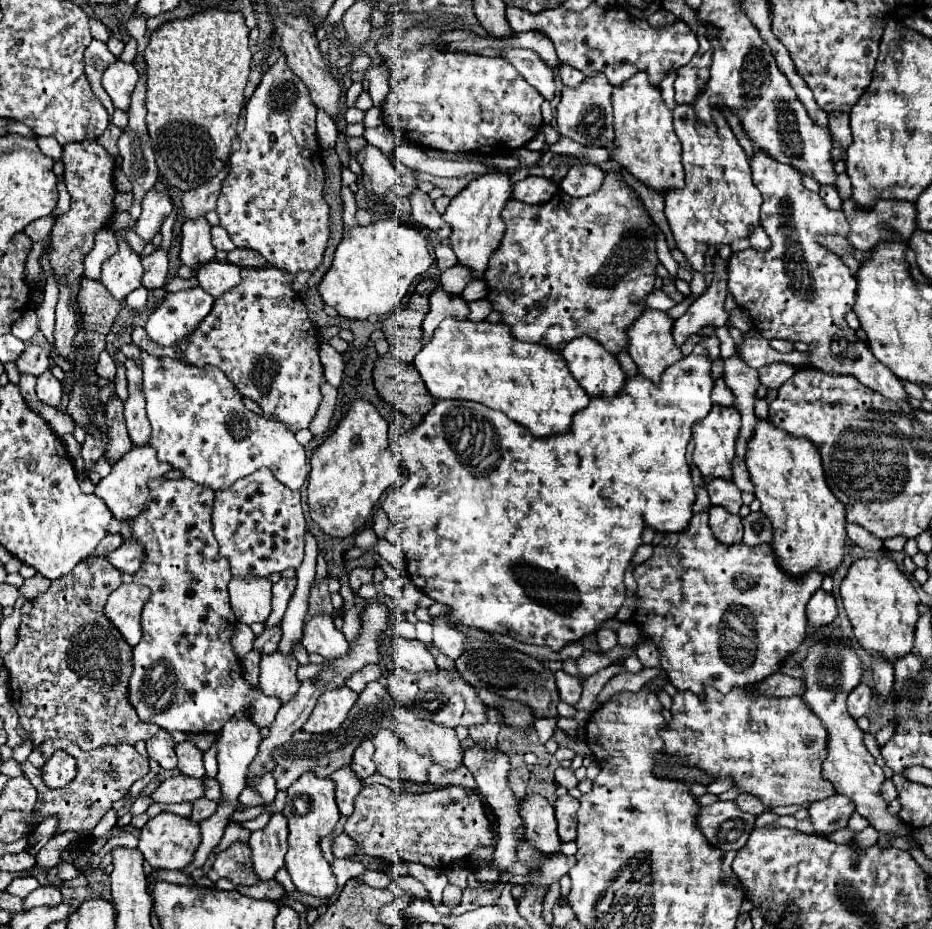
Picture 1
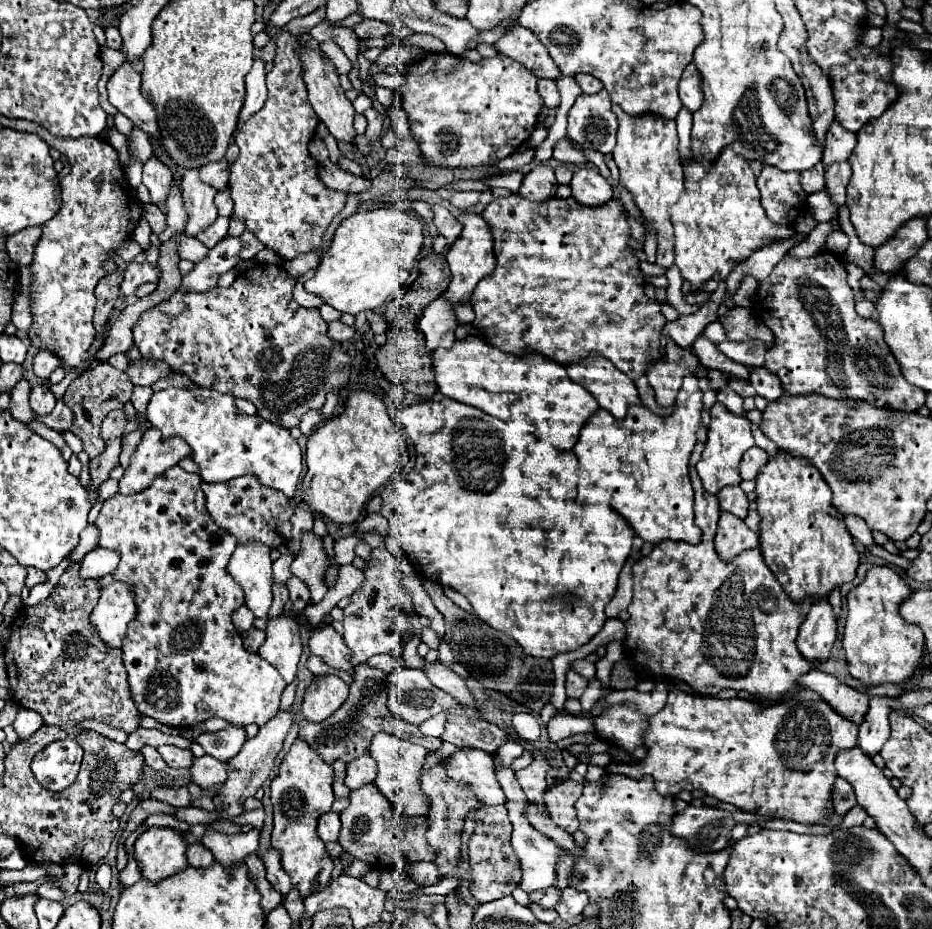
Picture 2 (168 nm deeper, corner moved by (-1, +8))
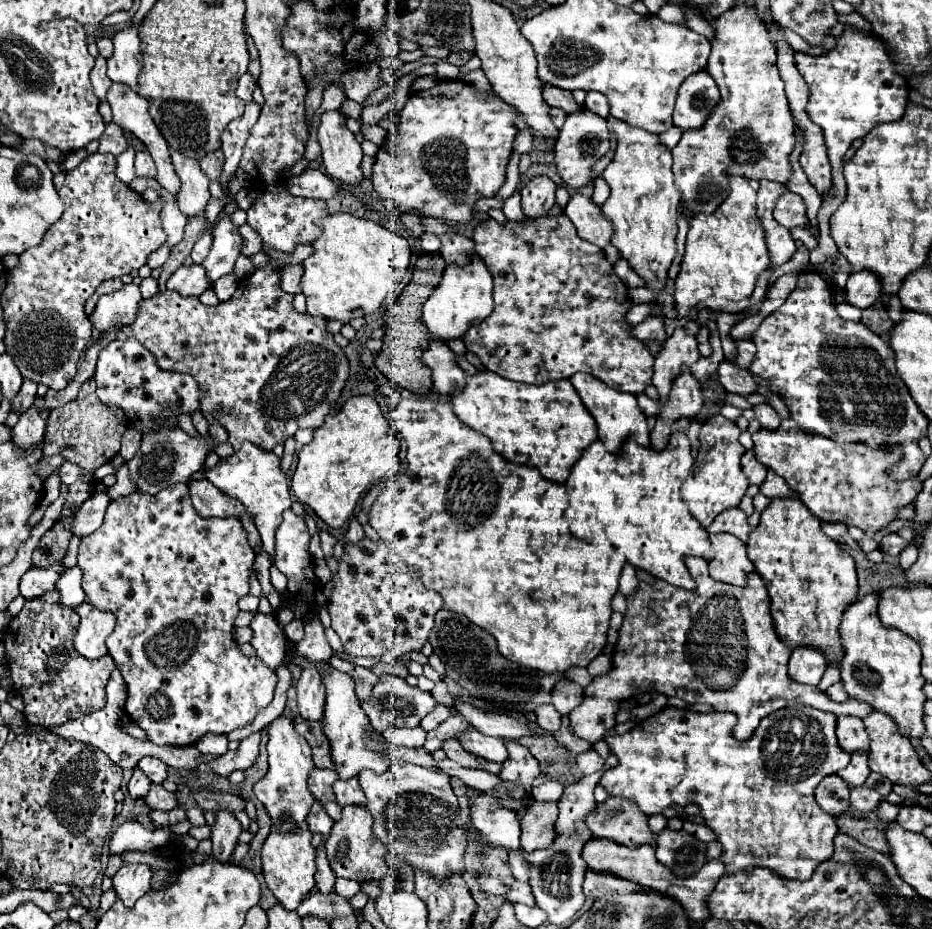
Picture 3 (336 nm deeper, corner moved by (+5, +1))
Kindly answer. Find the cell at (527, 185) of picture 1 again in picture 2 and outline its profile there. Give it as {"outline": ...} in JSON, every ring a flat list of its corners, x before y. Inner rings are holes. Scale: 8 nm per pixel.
{"outline":[[537,165,535,169,531,169,525,177,523,177,523,185,519,189,519,195,527,201,547,201,551,197,555,197,557,191,557,179,551,167,547,165]]}

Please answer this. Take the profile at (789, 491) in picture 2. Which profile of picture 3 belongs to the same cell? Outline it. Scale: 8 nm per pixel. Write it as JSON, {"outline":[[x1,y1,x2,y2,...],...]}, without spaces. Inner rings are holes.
{"outline":[[799,496,771,498,769,506,761,512,759,526,749,534,747,554,749,554,749,560,755,564,755,572,763,578,769,590,771,614,781,640,791,648,797,648,797,646,819,648,827,656,827,662,835,660,839,664,841,614,857,598,857,572,855,572,855,562,851,554,845,552,841,544,831,540,825,532,821,532,821,520,809,512,809,508,801,502]]}

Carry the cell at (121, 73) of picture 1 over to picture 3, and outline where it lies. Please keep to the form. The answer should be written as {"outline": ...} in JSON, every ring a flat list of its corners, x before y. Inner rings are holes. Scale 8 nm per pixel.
{"outline":[[121,82,111,84,111,88,109,88,109,92,107,92,107,102,109,102,111,112,113,112,113,122,119,124,123,130,135,134,135,136,147,146,149,154,153,156,153,160,155,160,155,164,157,164,157,178,155,178,155,180,157,180,167,192,177,194,177,190,179,190,179,178,177,178,177,174,175,174,175,170,173,170,173,166,171,166,169,146,167,146,167,142,165,142,165,138,161,136,161,132,157,130,155,122,151,120,149,112,147,112,149,102,147,102,145,98,141,98,135,90,131,90,127,84,121,84]]}

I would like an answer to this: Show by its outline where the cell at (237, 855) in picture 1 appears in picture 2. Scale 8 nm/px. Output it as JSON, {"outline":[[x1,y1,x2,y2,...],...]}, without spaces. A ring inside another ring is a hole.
{"outline":[[195,843,195,845,187,845,187,861,193,867,209,867,215,863,215,857,207,847]]}

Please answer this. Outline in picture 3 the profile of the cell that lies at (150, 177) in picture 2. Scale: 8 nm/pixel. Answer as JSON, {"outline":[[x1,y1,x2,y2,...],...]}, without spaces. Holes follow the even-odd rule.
{"outline":[[137,152,135,156,135,174,139,178,155,178,157,176,157,166,153,158,147,152]]}

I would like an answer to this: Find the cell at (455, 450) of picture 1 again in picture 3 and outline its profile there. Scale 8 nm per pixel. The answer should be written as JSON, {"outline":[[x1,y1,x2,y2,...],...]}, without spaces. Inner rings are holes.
{"outline":[[401,400,401,402,389,412,389,422,399,430,401,438,403,438,405,444,407,444,407,462,409,462,409,468,407,468,407,472,405,472,403,476,397,476,393,484,387,484,387,486,383,488,383,492,379,494,379,498,373,502,373,508,371,508,371,514,369,514,369,524,379,532,381,540,385,540,385,542,405,560,405,564,409,566,409,570,413,570,413,572,417,574,417,578,419,578,429,590,435,590,435,592,441,594,441,598,443,598,443,602,445,602,445,606,447,606,449,610,453,610,453,612,457,612,457,614,469,618,475,626,479,626,479,628,483,628,485,632,493,634,495,640,497,640,499,652,501,652,507,660,511,660,511,662,515,662,515,664,521,664,521,666,527,666,527,668,533,668,533,670,541,670,541,672,565,672,565,670,571,668,571,666,587,666,597,654,601,654,603,644,607,642,609,616,611,616,611,612,613,612,613,610,611,610,611,598,613,598,613,594,617,592,617,580,619,580,619,574,621,574,624,564,631,564,631,562,627,560,625,550,621,550,621,546,619,546,619,548,617,548,617,546,601,546,600,543,596,543,596,536,595,538,591,538,591,540,577,540,577,538,569,532,569,526,567,526,567,520,565,520,565,506,567,506,567,490,565,490,565,486,563,486,563,484,557,484,557,482,549,482,547,478,541,476,539,470,535,470,535,468,531,468,531,466,525,466,525,464,521,466,521,464,513,464,513,462,505,460,499,452,493,450,489,438,485,438,483,434,477,434,477,430,471,430,469,426,465,426,465,424,453,414,453,408,449,406,449,402,431,402,431,400,417,400,417,402,415,402,415,400]]}

